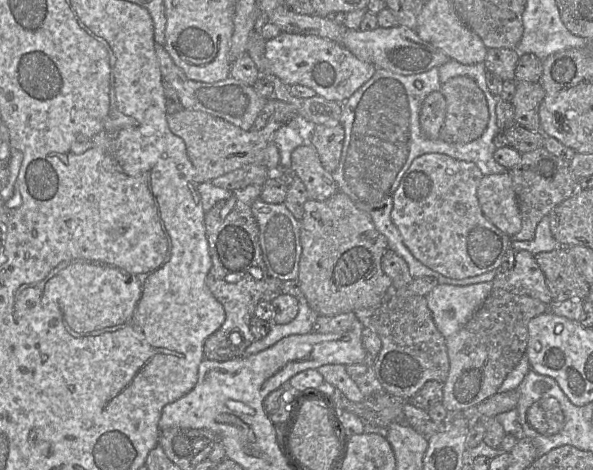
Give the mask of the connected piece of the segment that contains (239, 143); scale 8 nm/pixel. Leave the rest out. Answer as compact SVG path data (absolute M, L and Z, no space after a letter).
M277 101L273 115L265 127L259 131L245 131L219 117L190 109L182 109L174 114L167 114L167 123L171 132L183 139L187 155L194 166L194 180L199 184L211 181L247 164L263 164L265 149L272 141L272 134L297 115L295 106Z

